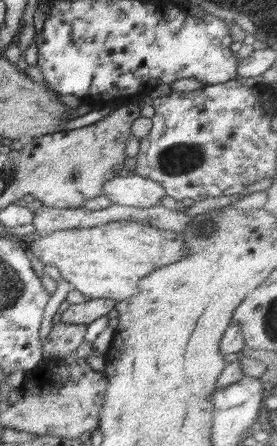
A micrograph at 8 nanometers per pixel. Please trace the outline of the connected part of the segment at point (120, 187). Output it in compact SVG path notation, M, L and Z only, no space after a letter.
M133 173L128 176L118 174L106 181L102 192L112 200L112 204L141 209L162 204L162 199L168 195L158 182Z

